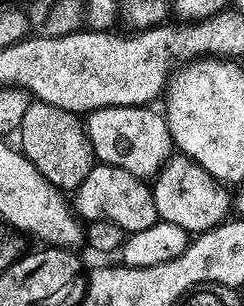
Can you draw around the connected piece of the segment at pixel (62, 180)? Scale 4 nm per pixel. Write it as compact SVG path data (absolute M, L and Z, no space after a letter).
M30 102L19 128L19 150L37 166L44 179L57 184L66 192L76 192L77 186L95 166L95 154L82 116L76 111L61 109L50 103Z

